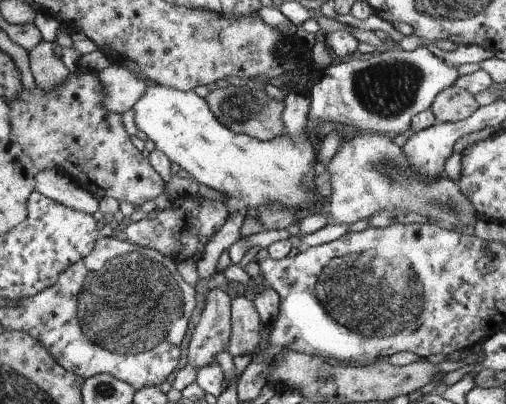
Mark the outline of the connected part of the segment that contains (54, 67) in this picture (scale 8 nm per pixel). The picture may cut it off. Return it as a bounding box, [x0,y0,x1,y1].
[27,40,69,92]

